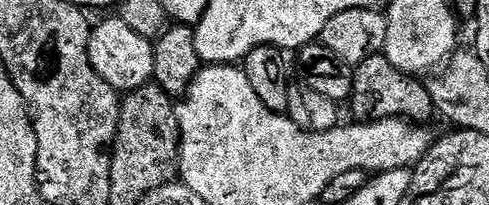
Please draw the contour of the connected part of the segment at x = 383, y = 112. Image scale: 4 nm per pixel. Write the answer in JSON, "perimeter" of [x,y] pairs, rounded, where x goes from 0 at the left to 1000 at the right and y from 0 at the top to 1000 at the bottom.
{"perimeter":[[[781,259],[728,312],[714,517],[726,556],[720,566],[738,600],[828,580],[834,600],[873,610],[894,561],[879,420],[863,380],[830,366],[826,346],[812,337]]]}

